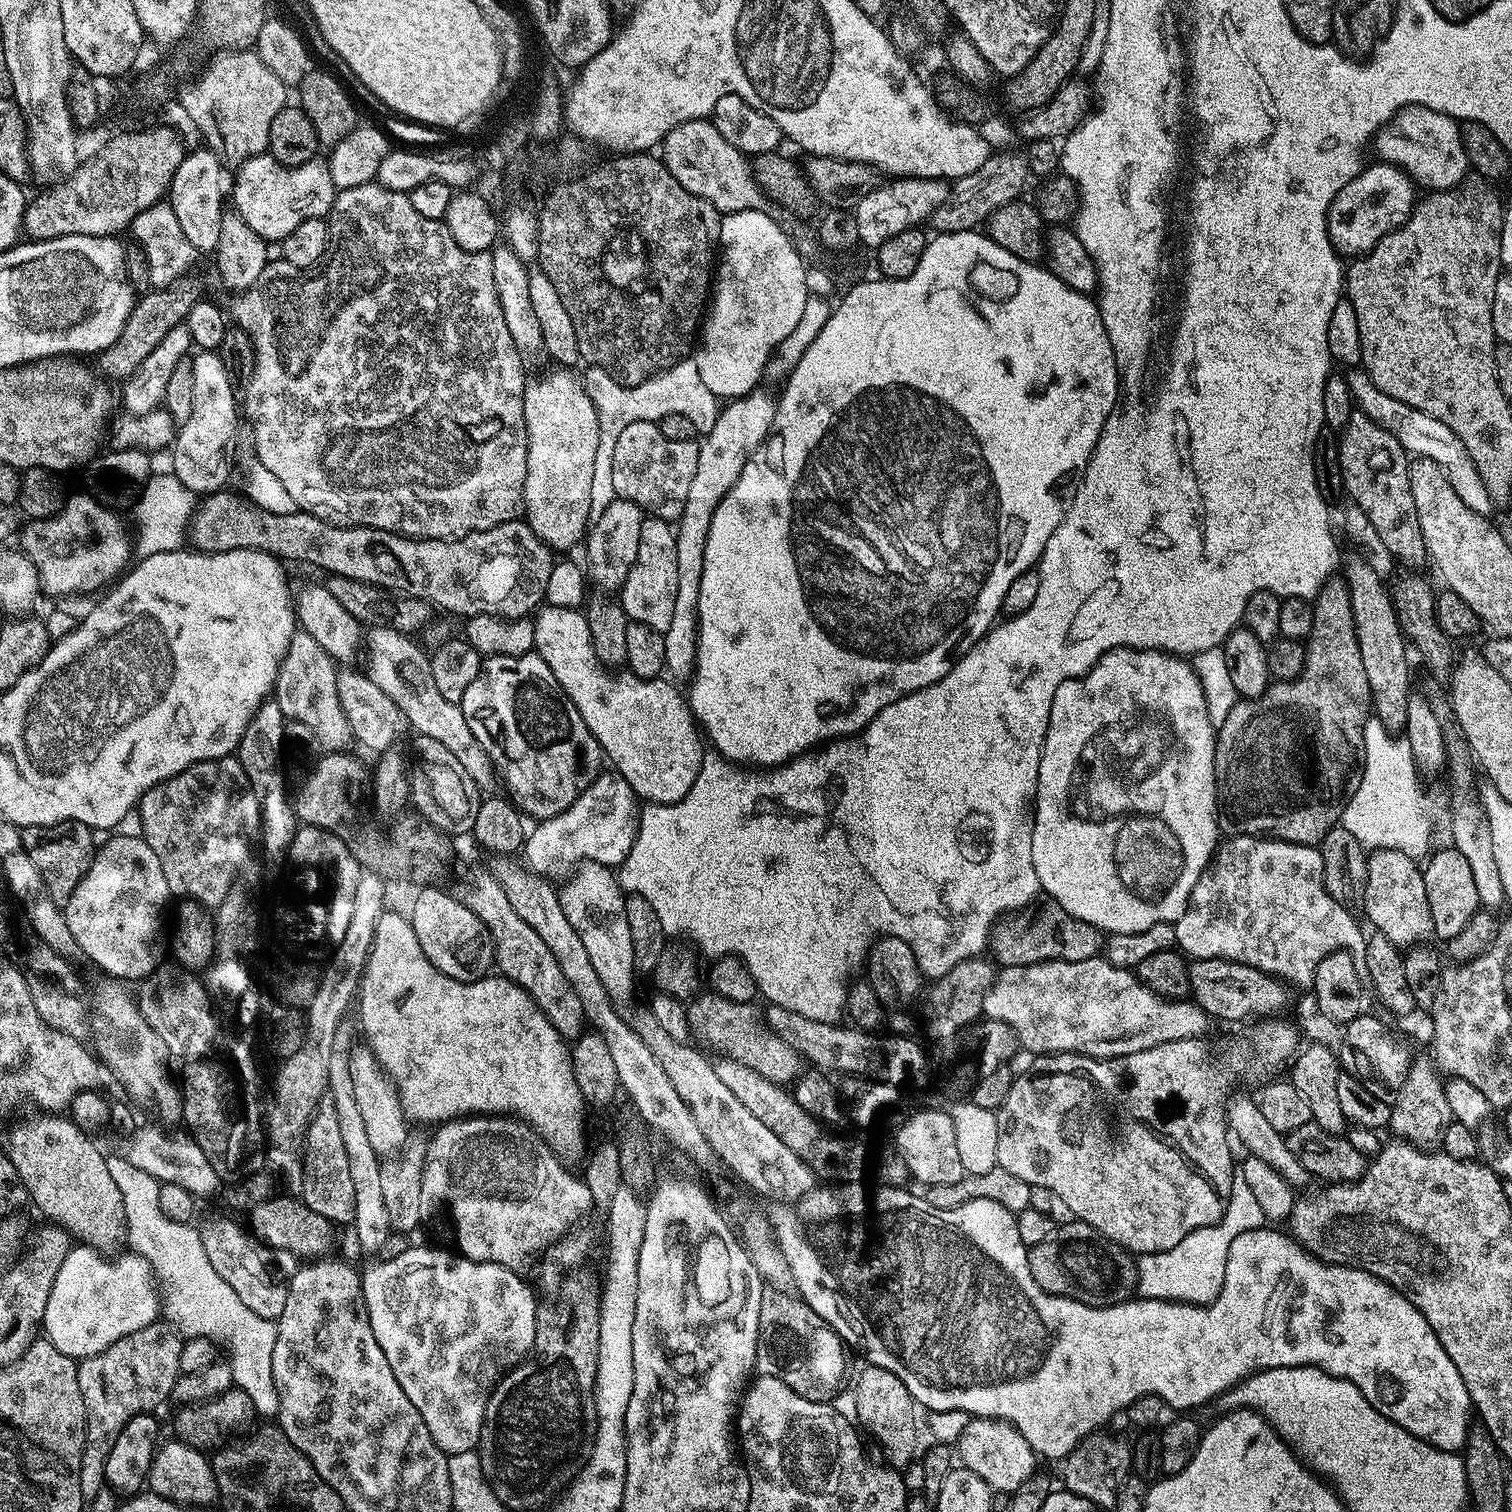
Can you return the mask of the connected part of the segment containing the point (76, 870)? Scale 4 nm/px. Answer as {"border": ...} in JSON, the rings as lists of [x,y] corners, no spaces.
{"border":[[[63,820],[60,824],[43,824],[30,826],[20,833],[26,854],[30,854],[30,862],[38,866],[38,874],[42,874],[42,882],[54,898],[54,902],[63,905],[78,890],[78,882],[90,870],[93,855],[98,847],[97,841],[92,841],[93,829],[76,820]]]}

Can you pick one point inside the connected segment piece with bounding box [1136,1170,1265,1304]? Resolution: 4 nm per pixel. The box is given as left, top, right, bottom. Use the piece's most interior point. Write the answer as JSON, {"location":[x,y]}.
{"location":[1193,1271]}

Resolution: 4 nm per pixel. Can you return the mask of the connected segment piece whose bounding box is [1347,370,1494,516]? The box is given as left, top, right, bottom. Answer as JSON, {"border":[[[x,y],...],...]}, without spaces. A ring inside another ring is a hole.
{"border":[[[1363,370],[1349,371],[1347,377],[1359,411],[1366,413],[1370,419],[1390,430],[1390,434],[1394,434],[1394,438],[1398,438],[1398,442],[1405,452],[1416,458],[1425,456],[1438,462],[1438,466],[1446,474],[1450,486],[1454,486],[1454,494],[1458,494],[1458,498],[1462,498],[1462,502],[1466,502],[1466,506],[1470,506],[1470,510],[1483,516],[1491,513],[1490,510],[1493,510],[1494,503],[1486,488],[1486,482],[1482,482],[1482,474],[1478,474],[1478,466],[1474,462],[1474,458],[1470,458],[1466,446],[1462,446],[1462,438],[1458,438],[1458,434],[1454,434],[1454,430],[1450,430],[1450,426],[1446,426],[1446,422],[1438,422],[1438,418],[1430,418],[1430,414],[1422,414],[1422,410],[1414,410],[1414,406],[1406,406],[1406,402],[1390,398],[1374,386],[1373,380]]]}

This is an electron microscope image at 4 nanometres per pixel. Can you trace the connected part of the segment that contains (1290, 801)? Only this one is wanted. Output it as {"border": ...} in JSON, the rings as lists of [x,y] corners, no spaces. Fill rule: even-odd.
{"border":[[[1329,578],[1324,584],[1324,588],[1314,598],[1312,604],[1314,610],[1314,630],[1310,630],[1306,641],[1307,652],[1305,654],[1305,668],[1302,670],[1299,679],[1290,681],[1280,681],[1269,683],[1268,689],[1265,690],[1260,696],[1257,696],[1255,700],[1245,700],[1243,698],[1237,699],[1234,710],[1230,710],[1230,714],[1226,714],[1226,722],[1222,722],[1222,726],[1216,733],[1216,757],[1214,758],[1214,774],[1216,775],[1216,825],[1219,826],[1221,833],[1225,837],[1231,838],[1234,836],[1259,836],[1261,838],[1267,838],[1270,840],[1285,840],[1291,844],[1311,844],[1313,846],[1319,845],[1323,840],[1324,835],[1329,830],[1337,827],[1341,823],[1344,815],[1344,808],[1350,802],[1350,798],[1354,794],[1354,790],[1358,790],[1358,782],[1362,782],[1364,777],[1364,763],[1366,762],[1366,742],[1364,741],[1364,723],[1370,718],[1370,711],[1372,707],[1372,698],[1370,683],[1366,680],[1365,667],[1362,666],[1362,655],[1359,654],[1358,638],[1355,637],[1354,618],[1352,617],[1352,611],[1350,610],[1350,594],[1348,593],[1348,587],[1344,585],[1343,579]]]}

